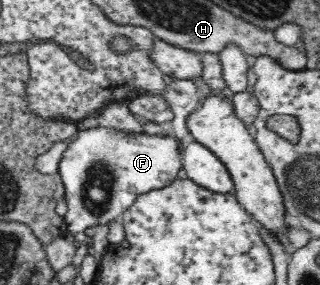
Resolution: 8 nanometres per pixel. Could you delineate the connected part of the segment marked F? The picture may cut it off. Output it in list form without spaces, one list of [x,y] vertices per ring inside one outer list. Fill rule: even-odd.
[[[107,126],[77,130],[68,140],[58,171],[65,186],[64,197],[68,209],[63,216],[68,233],[74,237],[84,233],[87,227],[105,225],[108,221],[120,219],[138,195],[171,185],[178,178],[179,171],[184,169],[181,146],[181,140],[175,138],[173,133],[128,132]]]

